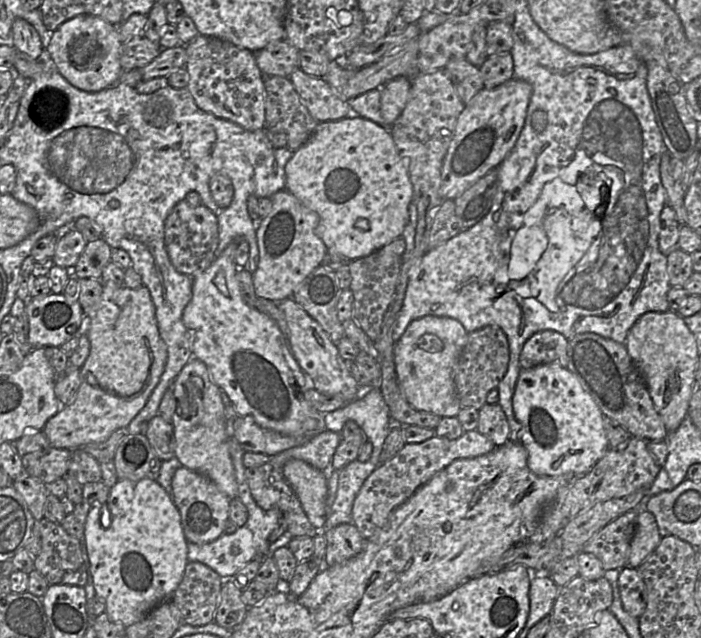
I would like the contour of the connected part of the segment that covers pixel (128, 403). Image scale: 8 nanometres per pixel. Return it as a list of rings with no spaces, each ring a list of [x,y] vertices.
[[[107,282],[103,284],[99,302],[86,316],[85,333],[89,338],[90,352],[80,368],[81,385],[74,401],[61,406],[42,429],[53,448],[75,450],[90,443],[104,442],[115,430],[127,427],[147,403],[165,369],[167,346],[159,334],[155,306],[146,286],[132,289]]]

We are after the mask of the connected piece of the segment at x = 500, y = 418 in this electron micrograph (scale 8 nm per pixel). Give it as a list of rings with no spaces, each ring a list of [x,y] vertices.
[[[485,403],[479,409],[477,430],[492,440],[496,446],[502,446],[507,442],[510,435],[510,427],[500,404]]]

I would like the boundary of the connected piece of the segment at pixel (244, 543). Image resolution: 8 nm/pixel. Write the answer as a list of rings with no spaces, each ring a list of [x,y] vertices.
[[[234,436],[230,437],[230,439],[228,438],[228,444],[232,463],[235,469],[236,481],[238,484],[238,497],[248,510],[248,519],[246,523],[243,526],[238,527],[234,533],[223,533],[220,537],[212,542],[204,544],[187,542],[188,561],[197,561],[207,565],[217,572],[217,574],[223,578],[223,581],[225,581],[225,579],[234,580],[234,575],[252,559],[255,559],[257,556],[272,556],[276,549],[282,546],[287,546],[292,539],[290,533],[286,530],[276,541],[273,543],[269,542],[269,536],[271,532],[278,527],[279,520],[282,517],[282,512],[278,508],[263,510],[257,505],[256,501],[252,497],[245,474],[245,466],[242,460],[245,451]]]

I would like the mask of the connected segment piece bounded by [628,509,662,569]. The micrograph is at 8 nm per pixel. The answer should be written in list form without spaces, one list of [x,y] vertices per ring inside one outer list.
[[[644,509],[637,517],[628,558],[628,566],[637,569],[643,561],[659,546],[662,536],[655,516]]]

